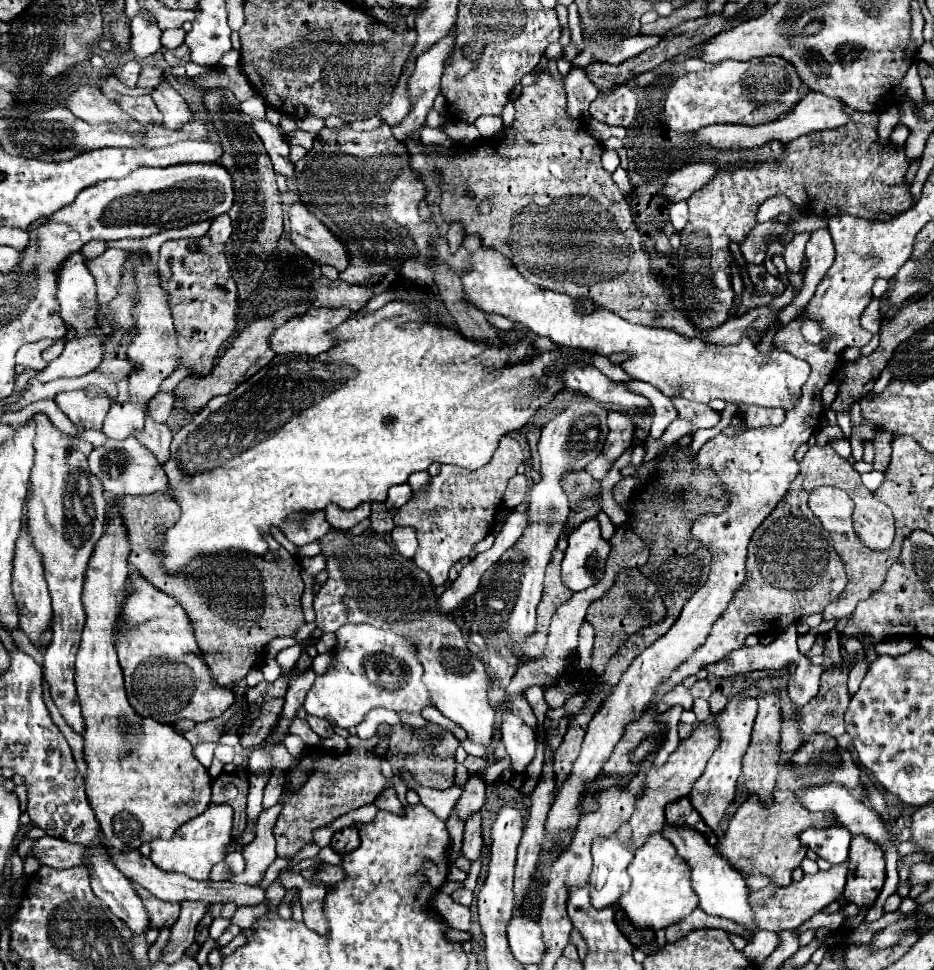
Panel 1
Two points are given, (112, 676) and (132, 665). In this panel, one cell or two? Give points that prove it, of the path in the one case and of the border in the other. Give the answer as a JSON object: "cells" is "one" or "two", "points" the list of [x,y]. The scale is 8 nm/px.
{"cells":"two","points":[[116,639],[118,661],[123,671],[124,687],[127,691],[129,704],[142,717],[154,718],[163,724],[169,724],[169,726],[174,727]]}

